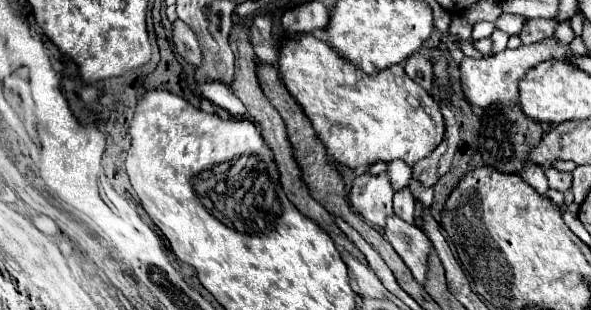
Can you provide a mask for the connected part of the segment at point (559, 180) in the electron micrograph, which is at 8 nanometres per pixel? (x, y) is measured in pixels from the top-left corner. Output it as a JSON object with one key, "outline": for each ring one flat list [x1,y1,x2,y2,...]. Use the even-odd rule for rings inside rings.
{"outline":[[554,167,546,169,546,177,548,177,550,187,558,191,566,191,572,185,572,173,562,173,562,171,556,171]]}

